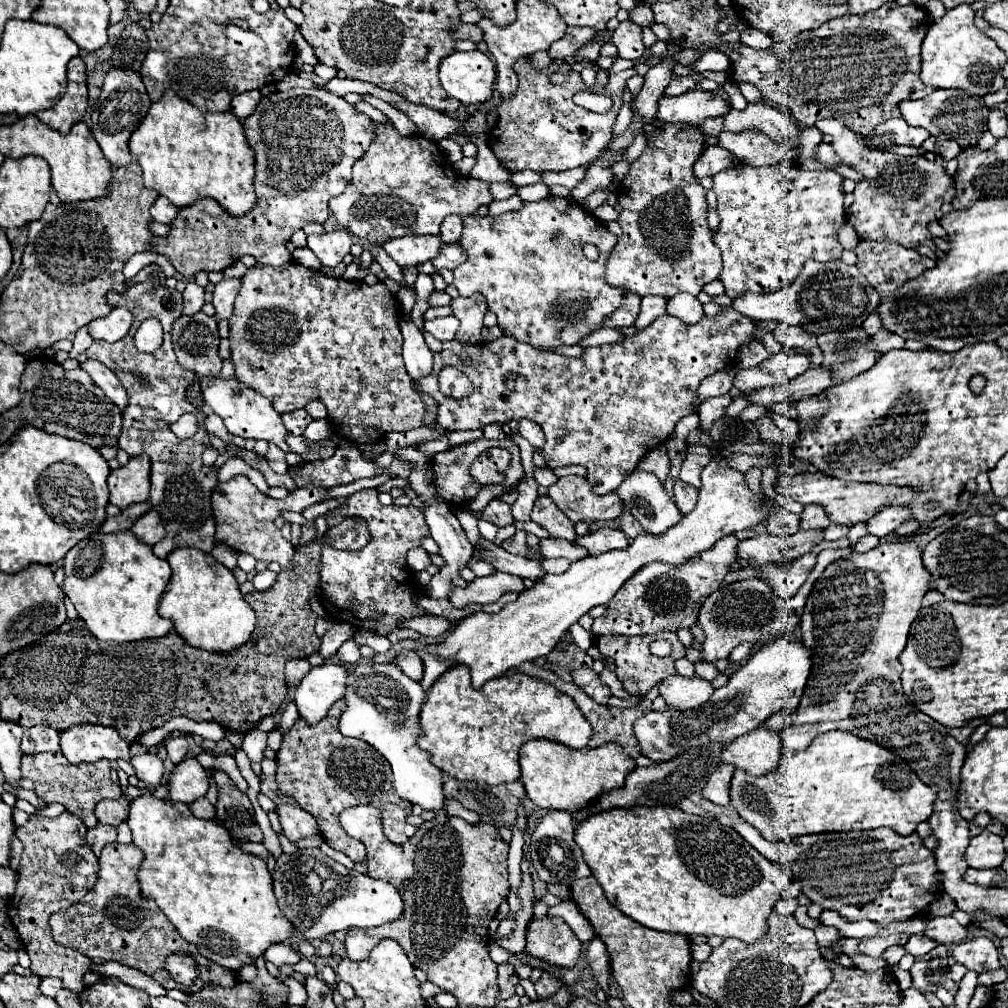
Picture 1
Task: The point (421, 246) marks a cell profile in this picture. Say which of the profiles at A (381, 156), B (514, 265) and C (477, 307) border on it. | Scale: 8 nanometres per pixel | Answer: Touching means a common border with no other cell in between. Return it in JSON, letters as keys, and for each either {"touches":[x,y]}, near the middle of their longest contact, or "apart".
{"A":{"touches":[410,235]},"B":"apart","C":"apart"}

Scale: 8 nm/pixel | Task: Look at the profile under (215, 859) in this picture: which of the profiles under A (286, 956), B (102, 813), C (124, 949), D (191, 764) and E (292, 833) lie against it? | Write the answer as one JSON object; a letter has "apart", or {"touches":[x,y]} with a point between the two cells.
{"A":{"touches":[273,943]},"B":{"touches":[128,811]},"C":{"touches":[152,899]},"D":{"touches":[178,801]},"E":"apart"}

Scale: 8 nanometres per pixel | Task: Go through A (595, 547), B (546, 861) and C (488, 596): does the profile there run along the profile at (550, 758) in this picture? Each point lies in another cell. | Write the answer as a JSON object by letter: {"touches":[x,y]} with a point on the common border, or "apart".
{"A":"apart","B":{"touches":[561,809]},"C":"apart"}

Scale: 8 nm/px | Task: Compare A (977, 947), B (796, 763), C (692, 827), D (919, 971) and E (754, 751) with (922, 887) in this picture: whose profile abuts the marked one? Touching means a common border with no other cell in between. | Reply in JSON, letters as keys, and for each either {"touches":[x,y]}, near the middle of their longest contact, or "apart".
{"A":"apart","B":{"touches":[822,832]},"C":{"touches":[750,843]},"D":"apart","E":"apart"}

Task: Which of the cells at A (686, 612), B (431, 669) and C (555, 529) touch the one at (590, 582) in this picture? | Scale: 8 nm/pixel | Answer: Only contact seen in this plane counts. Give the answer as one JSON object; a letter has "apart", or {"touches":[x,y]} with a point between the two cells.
{"A":{"touches":[668,563]},"B":{"touches":[442,656]},"C":"apart"}

